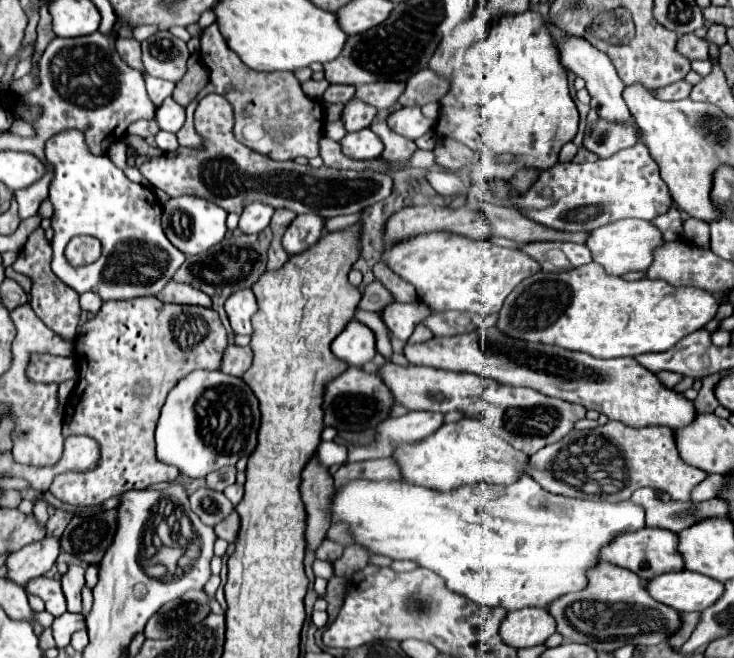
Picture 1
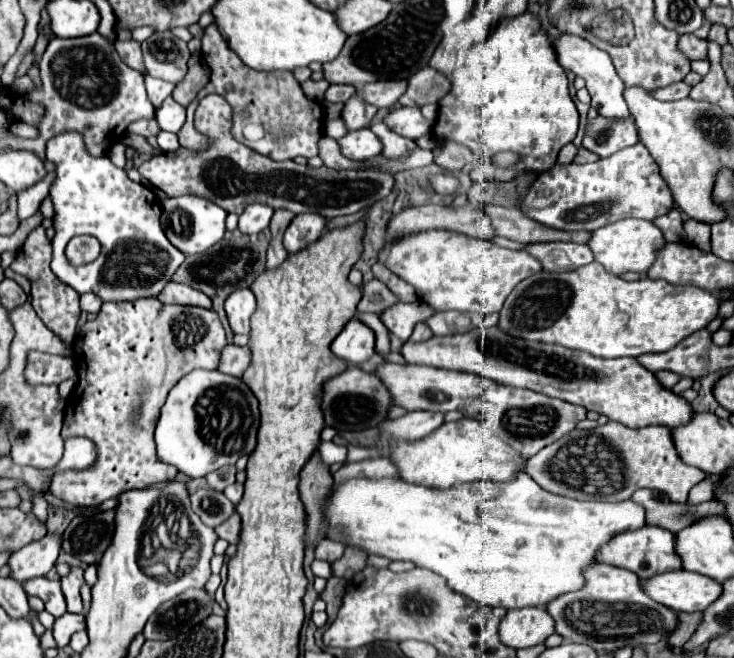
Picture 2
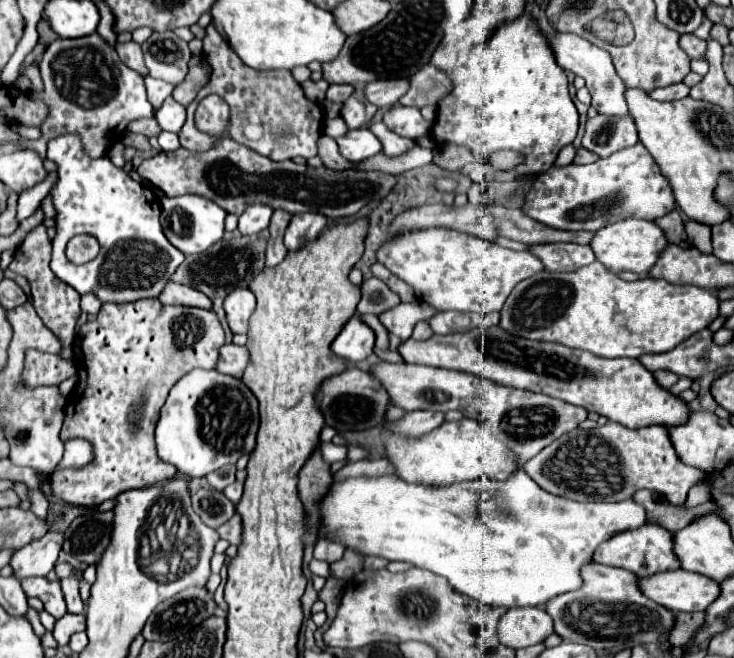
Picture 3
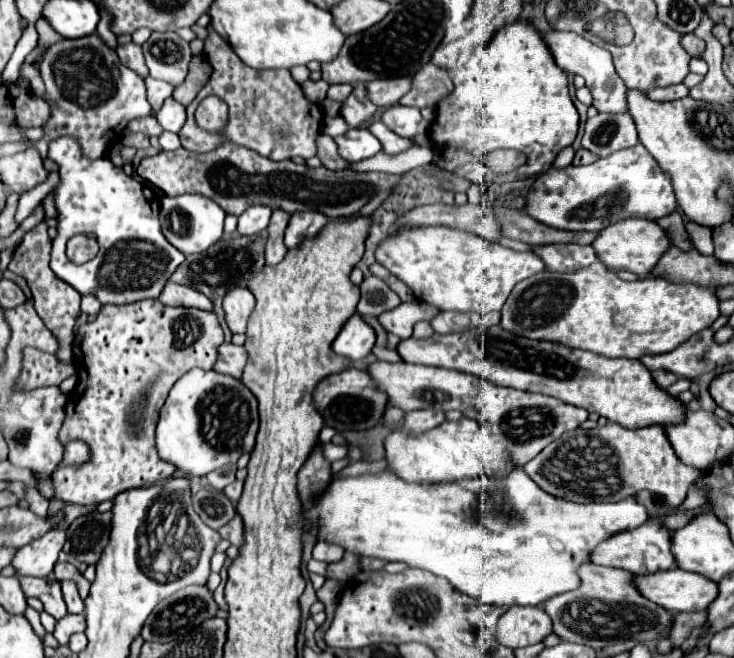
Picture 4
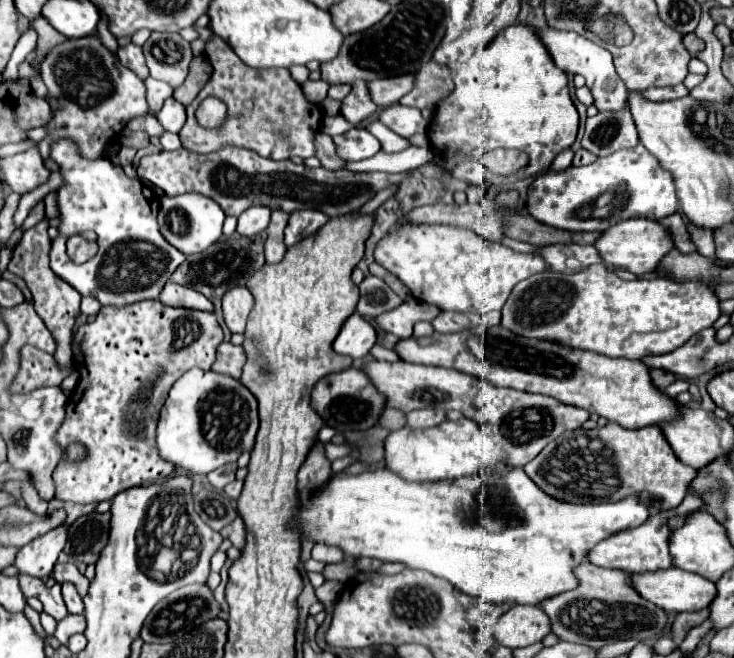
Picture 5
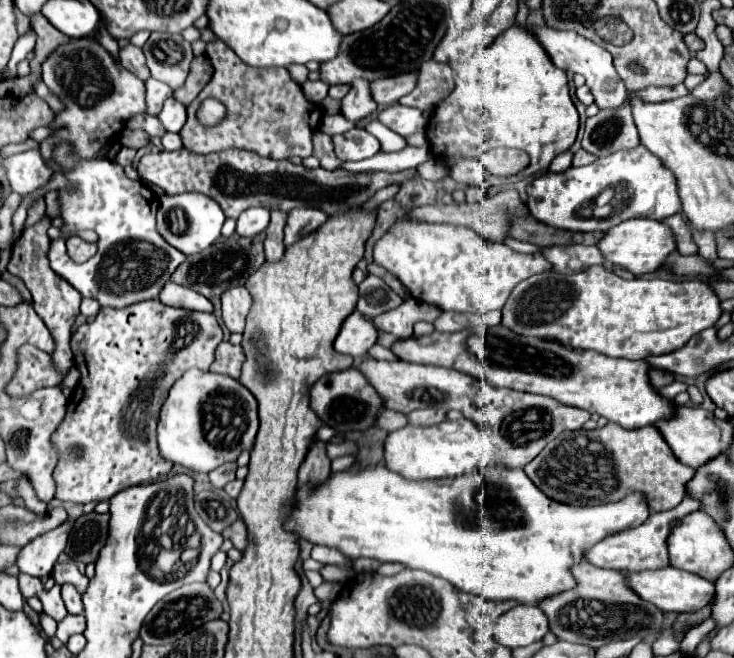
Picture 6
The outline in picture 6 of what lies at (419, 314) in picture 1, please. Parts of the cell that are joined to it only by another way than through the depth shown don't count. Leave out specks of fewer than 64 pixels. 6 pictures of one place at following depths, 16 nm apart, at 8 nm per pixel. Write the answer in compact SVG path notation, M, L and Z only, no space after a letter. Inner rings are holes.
M404 300L396 310L384 312L380 316L374 318L374 324L378 326L378 330L382 332L390 332L396 338L410 338L412 336L412 326L418 320L424 322L434 322L436 316L440 316L440 308L432 306L432 304L424 304L418 300Z

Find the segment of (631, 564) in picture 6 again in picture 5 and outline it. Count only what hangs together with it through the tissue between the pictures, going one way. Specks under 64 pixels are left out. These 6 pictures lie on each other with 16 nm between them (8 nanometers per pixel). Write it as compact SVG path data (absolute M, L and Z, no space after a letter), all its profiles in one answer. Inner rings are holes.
M689 490L686 494L686 498L682 500L682 504L680 504L678 508L674 508L674 516L676 516L676 514L688 514L690 510L699 509L702 504L702 498L700 498L700 496L698 496L697 494L694 494L692 490ZM658 512L658 514L652 514L640 528L632 528L632 530L624 530L620 534L608 536L588 552L588 562L602 568L614 568L624 572L646 572L646 570L662 570L672 566L670 552L668 552L670 528L666 528L666 518L672 518L672 514Z

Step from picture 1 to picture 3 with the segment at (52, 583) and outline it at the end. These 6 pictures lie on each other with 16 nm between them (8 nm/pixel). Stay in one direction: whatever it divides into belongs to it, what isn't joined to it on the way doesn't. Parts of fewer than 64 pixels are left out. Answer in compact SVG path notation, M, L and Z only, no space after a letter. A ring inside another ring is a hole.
M24 578L24 580L20 580L20 584L22 584L22 590L26 592L26 596L39 598L43 602L46 612L50 612L56 620L66 614L66 604L64 604L64 596L62 596L58 580L50 582L48 578Z

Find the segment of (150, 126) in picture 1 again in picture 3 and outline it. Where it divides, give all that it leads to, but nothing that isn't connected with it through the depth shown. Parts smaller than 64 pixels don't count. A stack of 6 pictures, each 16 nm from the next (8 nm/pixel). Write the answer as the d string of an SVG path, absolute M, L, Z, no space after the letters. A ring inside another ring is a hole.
M140 118L140 120L134 120L134 122L128 124L128 130L130 132L140 132L140 134L146 134L146 136L158 136L162 132L162 128L156 122L156 118Z

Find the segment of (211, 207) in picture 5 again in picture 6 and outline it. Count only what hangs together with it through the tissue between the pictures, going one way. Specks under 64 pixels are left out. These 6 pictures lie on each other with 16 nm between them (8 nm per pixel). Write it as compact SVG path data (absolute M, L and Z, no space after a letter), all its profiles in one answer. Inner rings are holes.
M182 192L176 196L162 196L160 198L160 208L156 214L156 228L160 230L160 236L164 240L178 248L180 252L188 254L198 254L206 250L212 242L220 238L220 230L224 224L224 212L222 208L208 196L198 194L198 192Z

